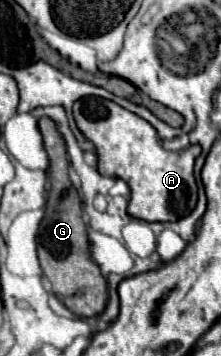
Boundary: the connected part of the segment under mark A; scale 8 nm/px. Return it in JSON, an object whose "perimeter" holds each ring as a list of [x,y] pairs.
{"perimeter":[[[82,97],[74,103],[72,111],[76,127],[96,147],[98,171],[128,183],[132,193],[128,203],[130,217],[142,221],[178,221],[196,207],[198,191],[192,167],[202,151],[198,145],[190,145],[182,153],[168,151],[148,121],[100,97]]]}

